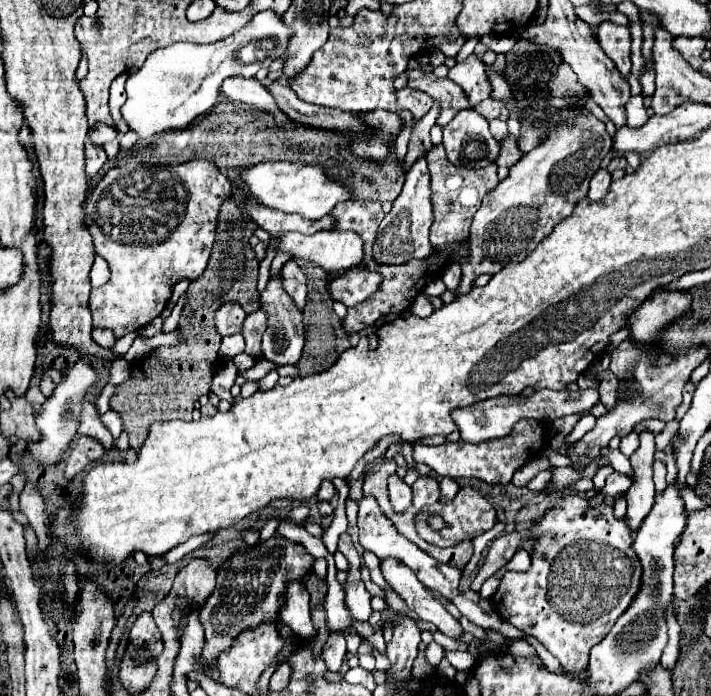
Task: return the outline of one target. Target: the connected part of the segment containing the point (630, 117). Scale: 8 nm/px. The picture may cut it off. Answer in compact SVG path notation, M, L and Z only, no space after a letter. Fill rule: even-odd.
M631 96L627 106L625 106L625 116L627 116L627 126L643 126L647 122L647 112L643 108L643 96Z

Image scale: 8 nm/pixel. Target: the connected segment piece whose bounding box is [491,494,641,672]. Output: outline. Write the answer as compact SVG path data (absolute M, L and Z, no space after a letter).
M563 496L549 512L537 520L533 536L539 538L533 566L527 572L505 572L497 592L491 598L493 610L515 628L533 634L563 666L565 672L581 672L587 666L589 650L595 646L619 618L637 594L641 582L641 564L631 550L633 530L613 514L613 506L599 504L591 508L583 496Z

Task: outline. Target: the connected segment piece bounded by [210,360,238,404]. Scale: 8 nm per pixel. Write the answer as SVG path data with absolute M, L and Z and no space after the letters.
M232 360L226 361L228 366L225 366L220 373L216 373L212 379L210 390L220 399L227 400L233 404L233 396L230 393L231 387L234 385L237 378L237 368Z

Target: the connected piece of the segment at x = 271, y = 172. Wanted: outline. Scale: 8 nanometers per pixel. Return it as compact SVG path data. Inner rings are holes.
M259 162L253 166L241 166L239 168L239 180L247 186L249 194L269 206L277 208L281 212L295 212L301 214L307 220L319 220L327 216L337 202L347 200L351 194L345 186L339 182L333 182L325 176L323 168L311 166L311 164L293 164L293 162Z

